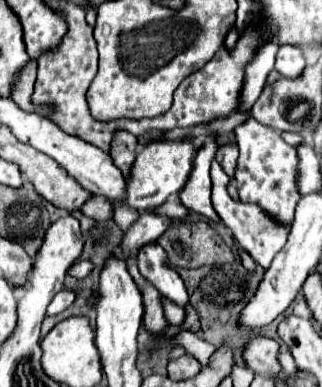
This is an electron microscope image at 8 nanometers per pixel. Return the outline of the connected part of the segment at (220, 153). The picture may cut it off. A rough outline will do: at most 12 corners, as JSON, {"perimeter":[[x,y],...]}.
{"perimeter":[[224,145],[216,151],[216,161],[234,179],[238,147]]}

